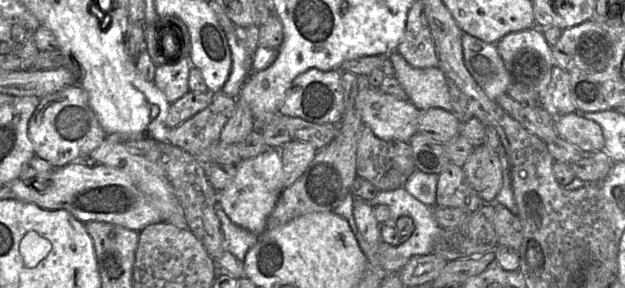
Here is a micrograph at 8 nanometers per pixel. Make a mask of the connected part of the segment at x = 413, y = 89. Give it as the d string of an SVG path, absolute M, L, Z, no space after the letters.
M397 52L391 59L395 68L395 78L406 92L407 100L420 110L441 108L452 110L450 92L446 78L438 67L415 68Z

